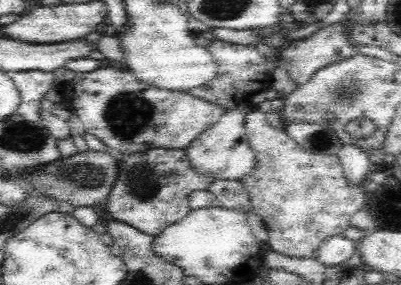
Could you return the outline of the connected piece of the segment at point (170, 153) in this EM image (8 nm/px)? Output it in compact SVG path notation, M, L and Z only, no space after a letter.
M149 147L141 153L120 155L119 176L107 200L107 211L113 220L125 222L132 228L155 237L166 227L181 221L192 208L188 195L194 191L205 191L217 181L210 174L199 174L193 169L184 149Z

